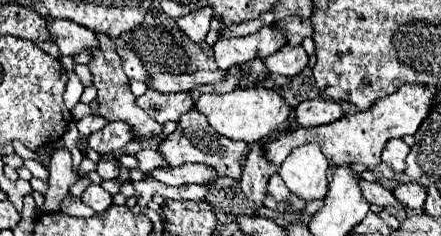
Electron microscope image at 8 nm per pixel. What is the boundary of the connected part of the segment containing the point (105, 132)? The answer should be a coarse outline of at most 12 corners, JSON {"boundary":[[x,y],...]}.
{"boundary":[[110,121],[88,135],[88,149],[100,155],[114,153],[134,141],[132,129]]}

